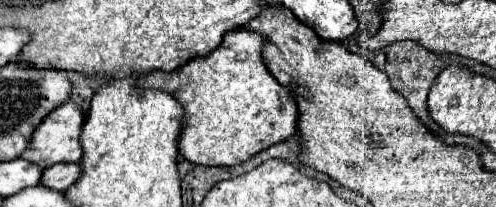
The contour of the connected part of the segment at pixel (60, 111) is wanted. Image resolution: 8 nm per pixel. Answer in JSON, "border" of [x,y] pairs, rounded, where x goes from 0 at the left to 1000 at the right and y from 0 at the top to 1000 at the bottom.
{"border":[[[135,483],[131,502],[111,522],[103,560],[91,560],[83,609],[75,609],[75,638],[67,638],[67,676],[58,686],[58,715],[42,744],[42,763],[83,812],[99,812],[119,783],[159,783],[167,744],[167,715],[159,686],[163,609],[167,609],[167,531],[147,483]]]}

